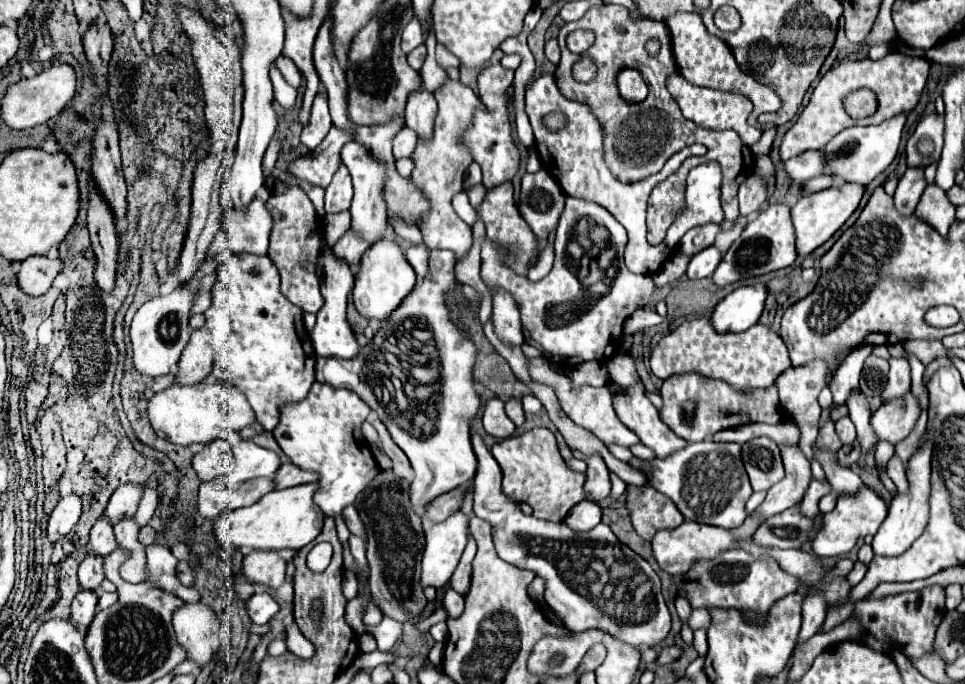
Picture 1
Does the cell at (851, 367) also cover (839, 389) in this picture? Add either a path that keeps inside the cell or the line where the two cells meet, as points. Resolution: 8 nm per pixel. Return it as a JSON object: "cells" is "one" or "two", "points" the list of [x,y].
{"cells":"one","points":[[846,379]]}

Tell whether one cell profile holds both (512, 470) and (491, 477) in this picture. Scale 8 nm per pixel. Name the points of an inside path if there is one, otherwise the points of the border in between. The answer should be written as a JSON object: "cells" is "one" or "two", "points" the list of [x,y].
{"cells":"two","points":[[490,449],[490,452],[494,455],[501,468],[503,493],[518,502]]}

